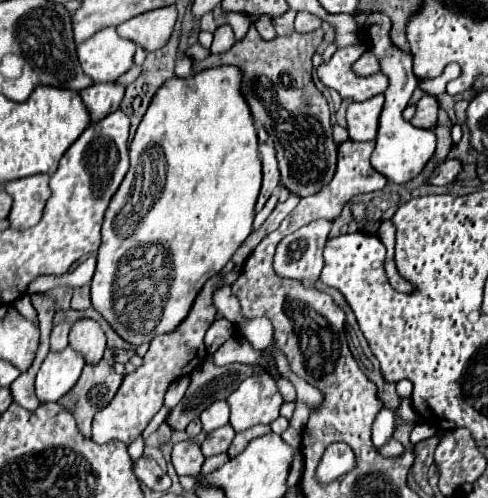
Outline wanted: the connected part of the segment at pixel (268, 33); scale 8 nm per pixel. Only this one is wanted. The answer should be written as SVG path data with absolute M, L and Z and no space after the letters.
M261 16L261 18L255 22L255 26L257 26L259 34L261 34L265 40L273 40L273 38L277 38L275 28L273 28L273 24L271 24L271 18L269 18L269 16Z

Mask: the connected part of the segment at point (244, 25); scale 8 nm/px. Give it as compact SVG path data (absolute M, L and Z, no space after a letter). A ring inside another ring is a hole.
M227 14L227 20L229 20L229 26L233 28L233 32L235 32L235 38L237 38L237 40L241 40L241 38L247 34L249 26L251 26L251 20L247 20L247 16Z

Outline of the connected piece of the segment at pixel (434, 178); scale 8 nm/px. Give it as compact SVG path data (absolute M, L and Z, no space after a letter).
M445 160L443 164L439 164L433 174L431 174L431 180L427 180L427 184L433 184L433 186L447 186L455 180L455 176L459 174L461 170L461 162L459 160Z

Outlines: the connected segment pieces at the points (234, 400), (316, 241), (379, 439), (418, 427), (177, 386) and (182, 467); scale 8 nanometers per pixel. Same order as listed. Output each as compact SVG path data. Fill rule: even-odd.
M269 374L249 376L229 398L231 426L243 432L255 424L271 424L279 416L283 398Z
M315 220L285 236L277 246L275 272L283 278L317 280L323 268L323 248L329 232L329 220Z
M381 410L377 418L373 420L373 444L375 448L381 448L391 436L395 428L395 412Z
M415 424L415 428L411 430L409 440L411 440L411 444L415 446L415 444L419 444L421 440L431 438L431 436L435 436L435 434L437 434L437 430L435 430L433 426L429 426L429 424Z
M183 376L174 381L167 390L164 397L164 405L169 412L177 405L185 395L185 392L190 384L191 378L189 376Z
M185 440L175 444L173 454L171 454L171 462L175 466L175 472L179 476L189 474L189 476L197 476L201 472L201 466L205 462L205 456L201 452L201 446L193 440Z

